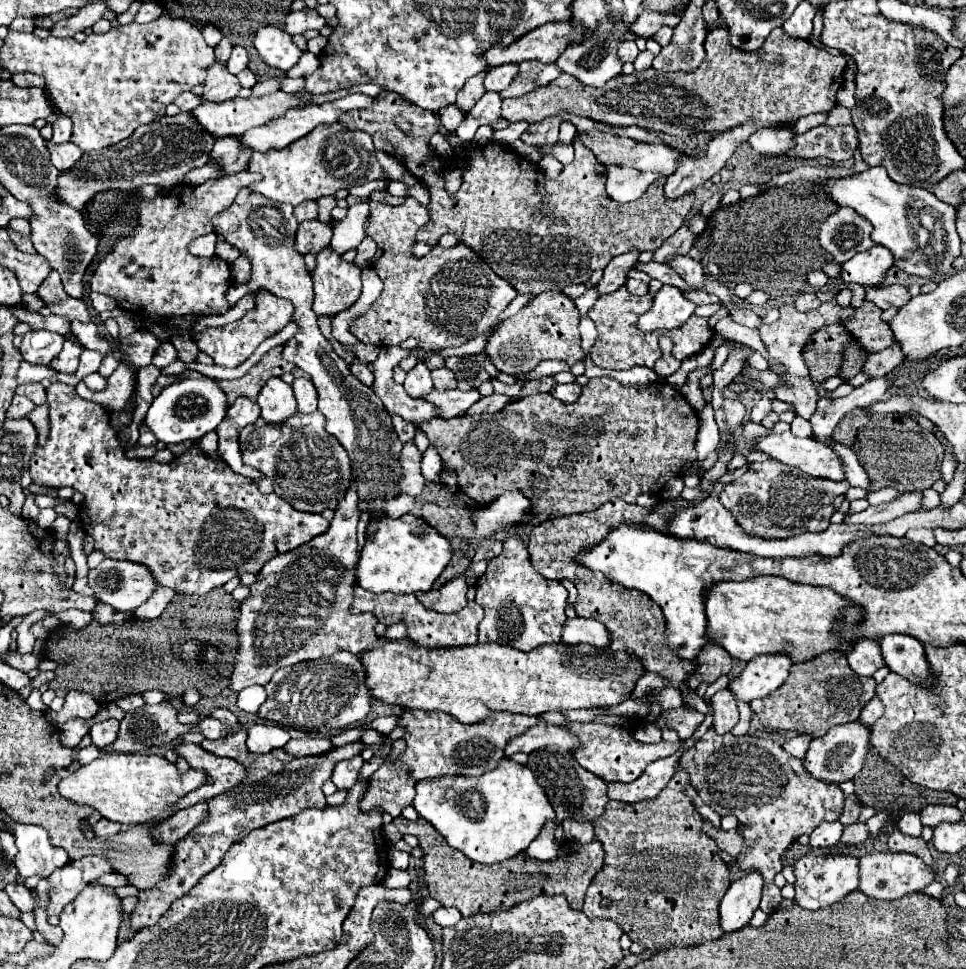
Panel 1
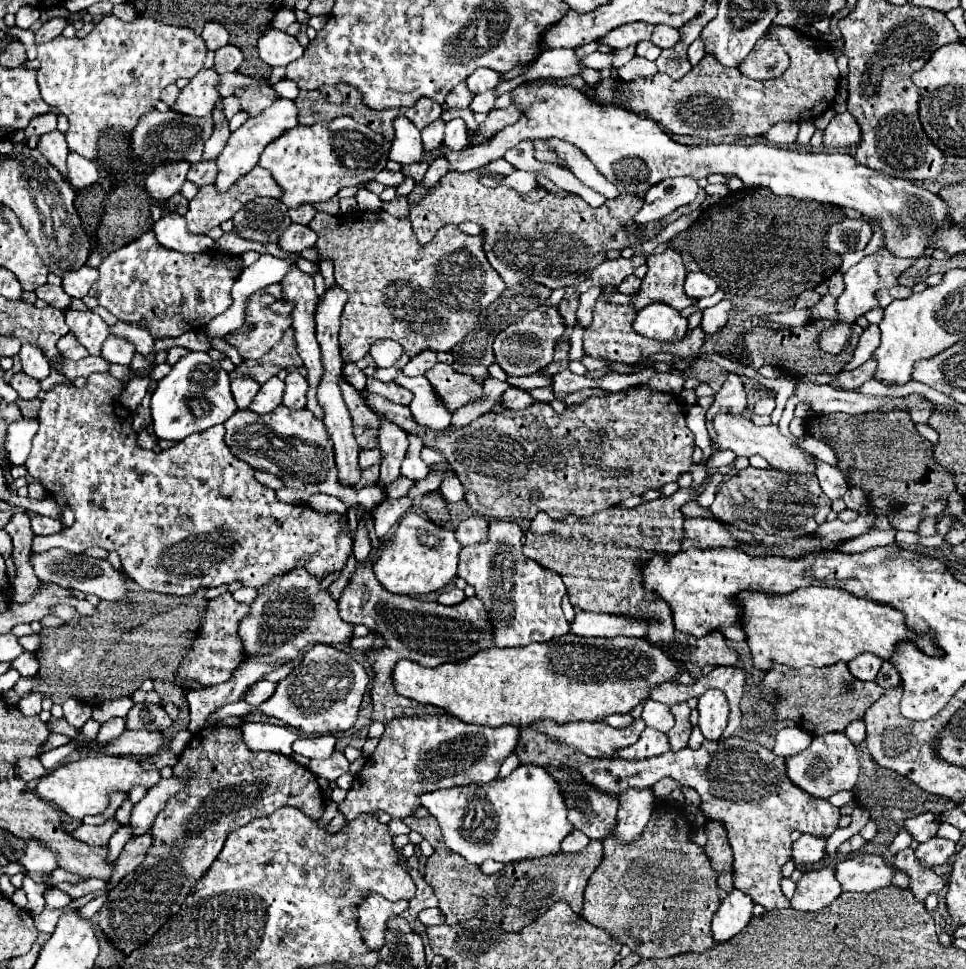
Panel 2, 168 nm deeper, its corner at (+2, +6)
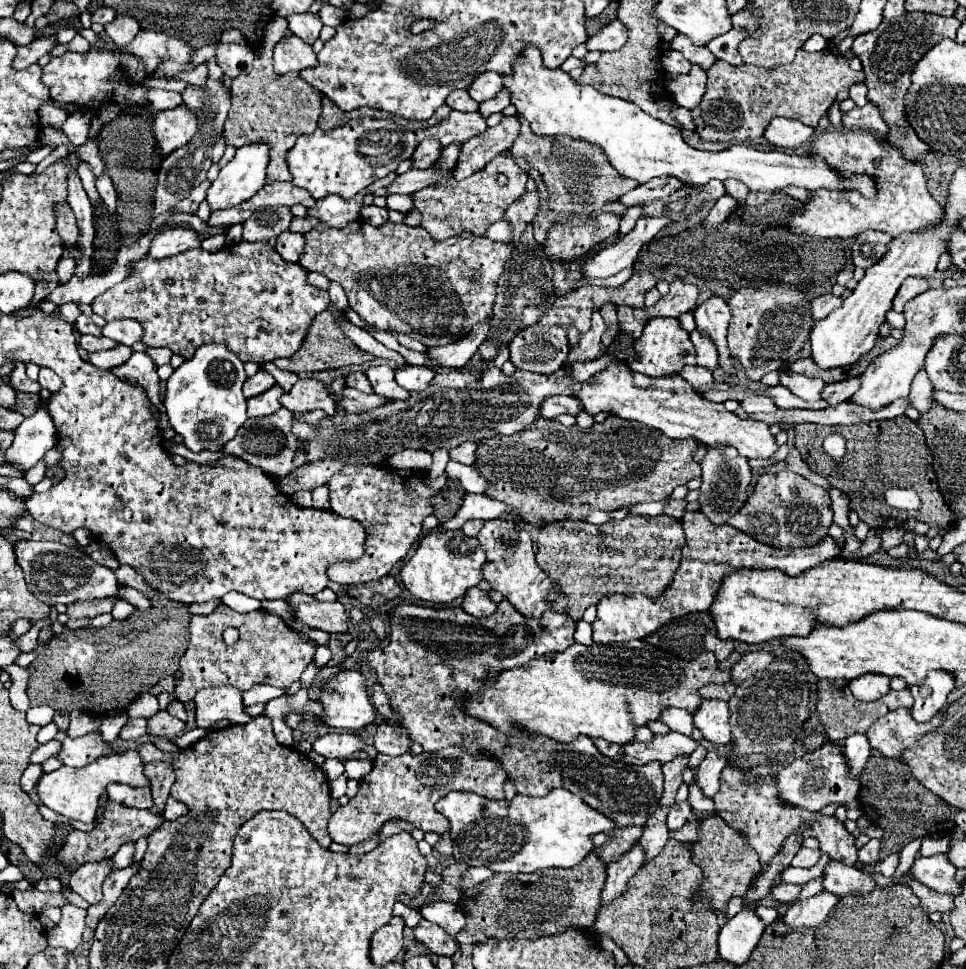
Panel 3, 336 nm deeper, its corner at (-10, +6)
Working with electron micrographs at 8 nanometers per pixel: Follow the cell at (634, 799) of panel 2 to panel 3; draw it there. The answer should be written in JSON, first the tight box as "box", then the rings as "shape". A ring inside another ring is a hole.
{"box":[600,844,644,906],"shape":[[[636,844],[628,854],[624,854],[618,862],[608,866],[608,878],[600,896],[600,906],[606,906],[610,902],[614,902],[616,898],[620,898],[626,892],[628,880],[638,872],[640,864],[644,862],[644,852],[640,848],[640,844]]]}

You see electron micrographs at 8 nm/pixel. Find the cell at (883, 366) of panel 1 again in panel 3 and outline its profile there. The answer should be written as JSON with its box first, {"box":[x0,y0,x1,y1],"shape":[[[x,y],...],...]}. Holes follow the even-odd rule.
{"box":[822,378,860,406],"shape":[[[848,378],[842,382],[828,384],[822,390],[822,400],[826,400],[830,406],[836,406],[836,404],[844,402],[846,398],[850,398],[858,390],[858,386],[860,386],[860,378]]]}

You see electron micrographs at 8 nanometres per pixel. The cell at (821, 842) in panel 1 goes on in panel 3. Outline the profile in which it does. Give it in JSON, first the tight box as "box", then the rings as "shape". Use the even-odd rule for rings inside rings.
{"box":[792,848,820,868],"shape":[[[800,848],[800,852],[794,856],[792,866],[794,868],[812,868],[820,858],[820,850],[810,850],[810,848]]]}

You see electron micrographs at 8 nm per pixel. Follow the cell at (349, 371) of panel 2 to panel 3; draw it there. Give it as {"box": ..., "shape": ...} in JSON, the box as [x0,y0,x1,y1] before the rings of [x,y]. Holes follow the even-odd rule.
{"box":[346,372,372,394],"shape":[[[350,372],[350,374],[346,376],[346,386],[356,388],[356,390],[360,390],[360,392],[368,392],[368,394],[372,392],[370,380],[366,378],[364,372]]]}

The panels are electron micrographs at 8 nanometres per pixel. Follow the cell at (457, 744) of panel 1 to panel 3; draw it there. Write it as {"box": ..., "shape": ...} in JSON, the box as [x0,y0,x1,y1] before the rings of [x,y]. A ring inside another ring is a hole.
{"box":[328,746,506,846],"shape":[[[448,746],[438,752],[422,752],[420,756],[408,752],[402,756],[386,756],[378,754],[374,760],[374,768],[360,780],[360,790],[354,798],[348,800],[346,806],[340,806],[330,822],[328,832],[334,842],[352,846],[374,838],[380,828],[388,820],[404,820],[416,826],[422,832],[448,832],[447,818],[438,814],[434,804],[446,796],[450,790],[474,792],[488,800],[504,798],[504,782],[506,774],[502,766],[490,756],[472,756],[468,750],[458,746]]]}

